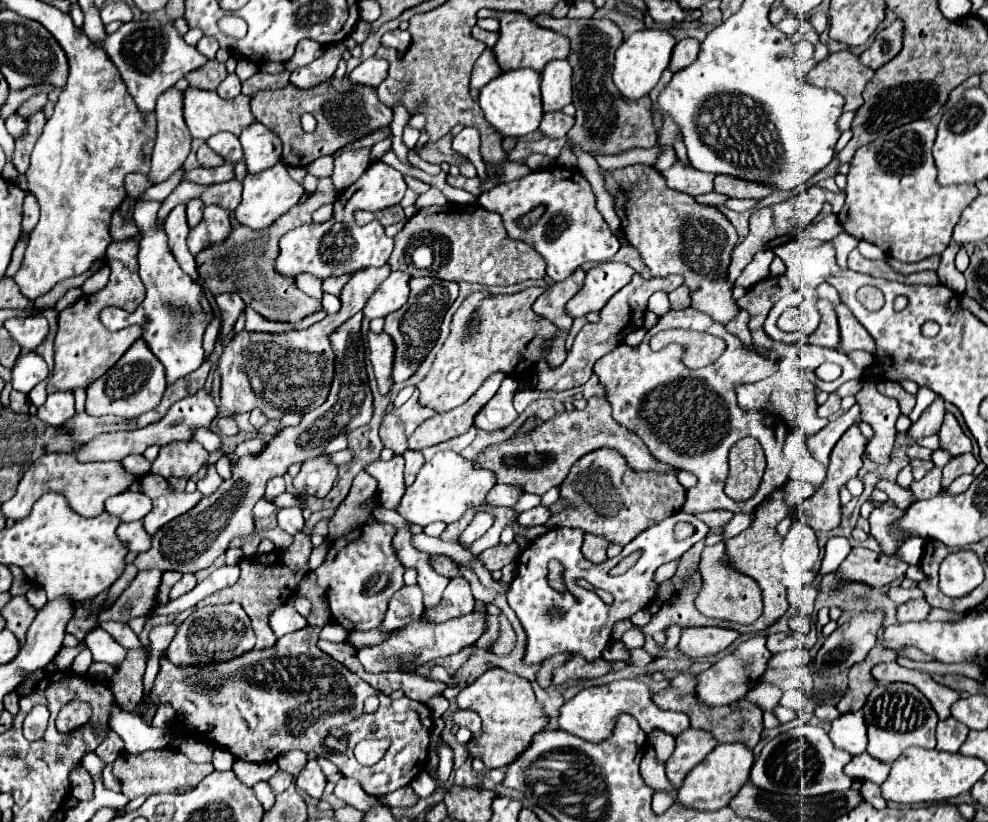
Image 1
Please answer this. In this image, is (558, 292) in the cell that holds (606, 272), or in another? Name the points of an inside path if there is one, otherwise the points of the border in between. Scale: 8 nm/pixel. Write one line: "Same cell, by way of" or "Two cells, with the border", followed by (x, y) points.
Two cells, with the border (574, 318), (567, 313), (566, 306), (583, 288), (586, 272)

